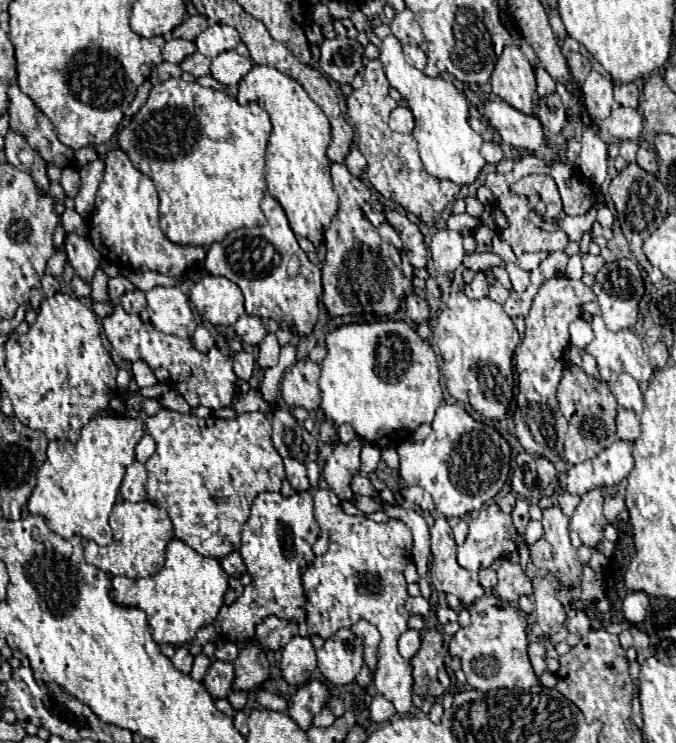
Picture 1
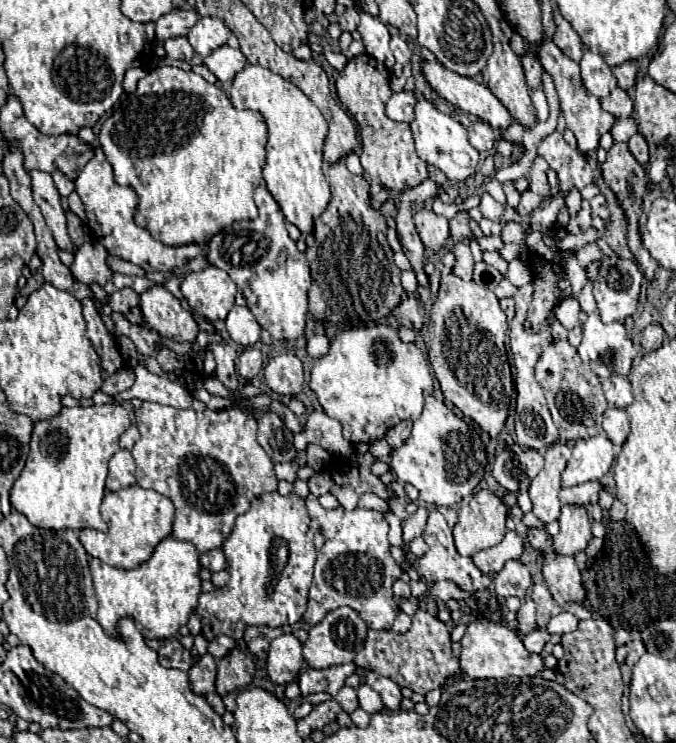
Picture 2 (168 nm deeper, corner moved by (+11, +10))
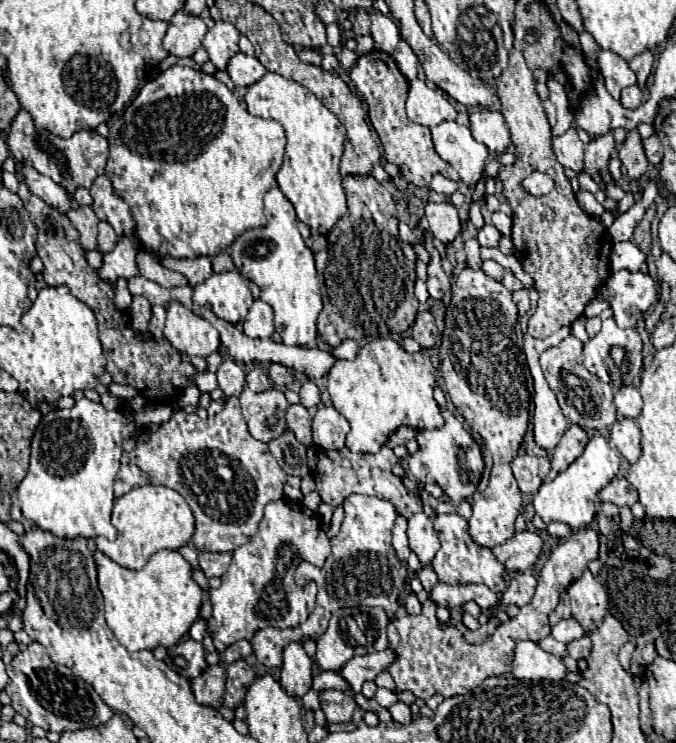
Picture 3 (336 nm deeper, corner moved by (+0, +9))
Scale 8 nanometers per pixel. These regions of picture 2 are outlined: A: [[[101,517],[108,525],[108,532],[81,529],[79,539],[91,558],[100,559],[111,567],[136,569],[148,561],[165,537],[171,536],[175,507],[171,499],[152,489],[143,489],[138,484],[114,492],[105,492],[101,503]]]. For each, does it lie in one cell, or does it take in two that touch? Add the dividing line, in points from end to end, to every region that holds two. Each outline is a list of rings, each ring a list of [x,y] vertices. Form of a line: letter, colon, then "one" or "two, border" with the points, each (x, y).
A: one

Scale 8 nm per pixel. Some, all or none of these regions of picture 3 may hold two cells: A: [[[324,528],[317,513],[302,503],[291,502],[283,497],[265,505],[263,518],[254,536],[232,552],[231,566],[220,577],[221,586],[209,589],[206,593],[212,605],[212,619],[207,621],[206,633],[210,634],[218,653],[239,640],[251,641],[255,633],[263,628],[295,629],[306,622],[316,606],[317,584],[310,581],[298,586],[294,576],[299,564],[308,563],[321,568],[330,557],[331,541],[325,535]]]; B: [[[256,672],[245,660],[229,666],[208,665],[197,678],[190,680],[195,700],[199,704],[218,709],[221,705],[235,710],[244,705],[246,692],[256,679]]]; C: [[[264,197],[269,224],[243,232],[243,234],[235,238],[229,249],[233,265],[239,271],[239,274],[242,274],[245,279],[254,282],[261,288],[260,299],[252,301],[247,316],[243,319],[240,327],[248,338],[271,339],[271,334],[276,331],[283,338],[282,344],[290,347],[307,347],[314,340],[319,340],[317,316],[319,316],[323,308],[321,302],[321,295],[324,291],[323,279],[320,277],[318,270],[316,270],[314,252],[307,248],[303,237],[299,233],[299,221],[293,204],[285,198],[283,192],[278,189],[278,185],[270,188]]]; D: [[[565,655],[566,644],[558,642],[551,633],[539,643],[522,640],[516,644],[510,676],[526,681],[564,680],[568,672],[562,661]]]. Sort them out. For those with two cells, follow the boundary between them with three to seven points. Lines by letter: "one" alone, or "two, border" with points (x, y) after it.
A: one
B: two, border (226, 667), (225, 686), (223, 704)
C: two, border (260, 299), (271, 308), (273, 327), (276, 330)
D: two, border (538, 643), (543, 649), (557, 655), (561, 659)

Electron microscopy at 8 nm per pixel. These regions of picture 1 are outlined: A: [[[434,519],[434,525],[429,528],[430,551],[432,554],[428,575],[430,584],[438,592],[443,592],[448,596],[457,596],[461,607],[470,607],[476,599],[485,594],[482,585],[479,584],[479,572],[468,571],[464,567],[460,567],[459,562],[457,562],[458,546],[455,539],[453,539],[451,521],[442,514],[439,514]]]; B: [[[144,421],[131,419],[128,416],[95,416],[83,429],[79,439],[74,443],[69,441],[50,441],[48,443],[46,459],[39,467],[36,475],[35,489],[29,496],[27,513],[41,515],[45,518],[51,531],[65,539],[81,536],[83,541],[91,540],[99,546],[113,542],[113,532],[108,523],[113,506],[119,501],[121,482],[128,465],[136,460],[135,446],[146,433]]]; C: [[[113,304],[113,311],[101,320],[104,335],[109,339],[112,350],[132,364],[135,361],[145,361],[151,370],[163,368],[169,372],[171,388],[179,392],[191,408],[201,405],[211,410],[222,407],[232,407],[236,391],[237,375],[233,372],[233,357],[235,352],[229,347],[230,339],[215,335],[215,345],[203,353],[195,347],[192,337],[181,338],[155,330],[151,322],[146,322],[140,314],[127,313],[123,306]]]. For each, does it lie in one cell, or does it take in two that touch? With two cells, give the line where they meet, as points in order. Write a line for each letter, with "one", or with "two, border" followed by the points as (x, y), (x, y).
A: one
B: one
C: one

